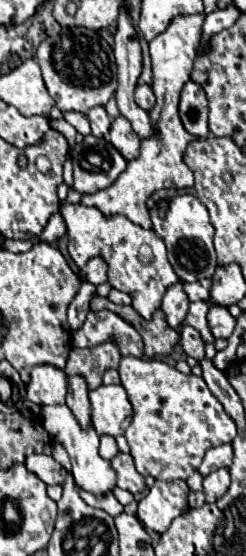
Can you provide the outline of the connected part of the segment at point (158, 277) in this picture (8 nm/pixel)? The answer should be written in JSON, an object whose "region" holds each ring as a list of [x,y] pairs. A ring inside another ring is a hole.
{"region":[[[63,204],[61,216],[67,224],[69,236],[69,256],[83,269],[89,258],[103,256],[109,264],[109,284],[131,296],[131,306],[139,312],[141,318],[151,320],[153,312],[161,306],[161,298],[167,286],[179,282],[175,276],[163,240],[153,230],[143,230],[125,216],[103,218],[97,208],[87,208],[83,204]]]}

